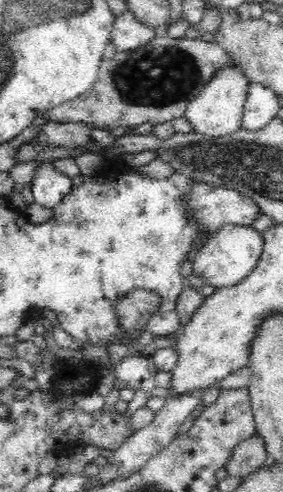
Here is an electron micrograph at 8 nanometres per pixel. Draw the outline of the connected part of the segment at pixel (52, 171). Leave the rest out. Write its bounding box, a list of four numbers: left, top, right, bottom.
[31,163,72,208]

